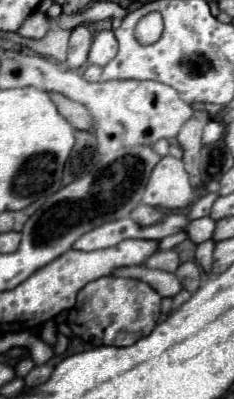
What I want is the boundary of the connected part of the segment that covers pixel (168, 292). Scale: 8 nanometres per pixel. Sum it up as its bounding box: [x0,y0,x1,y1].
[114,266,182,296]

